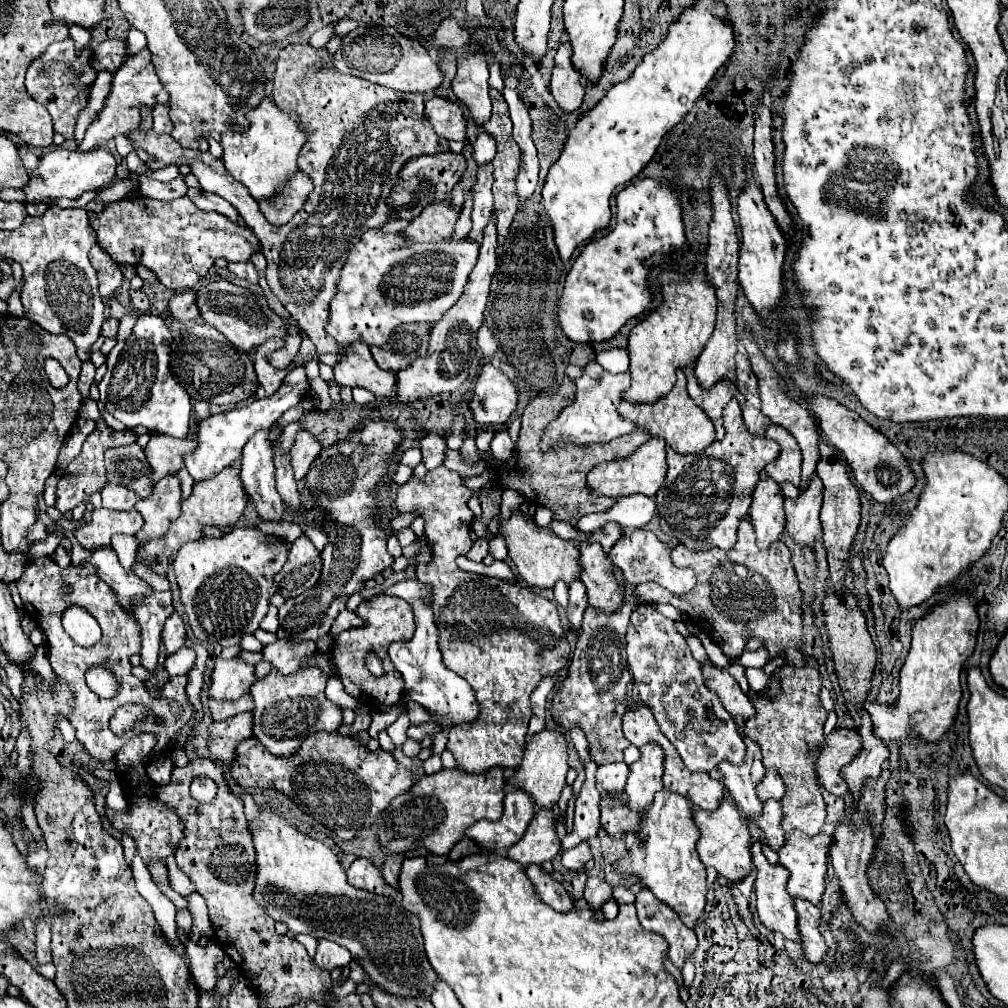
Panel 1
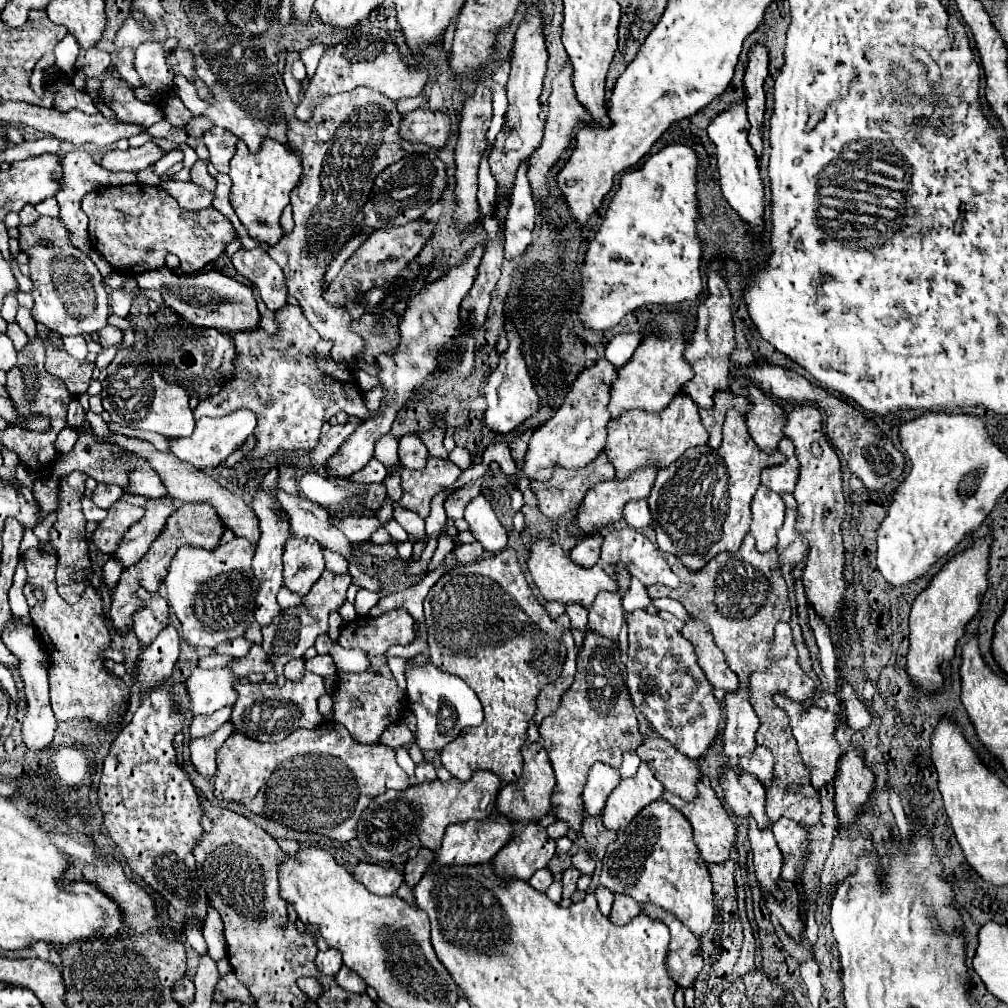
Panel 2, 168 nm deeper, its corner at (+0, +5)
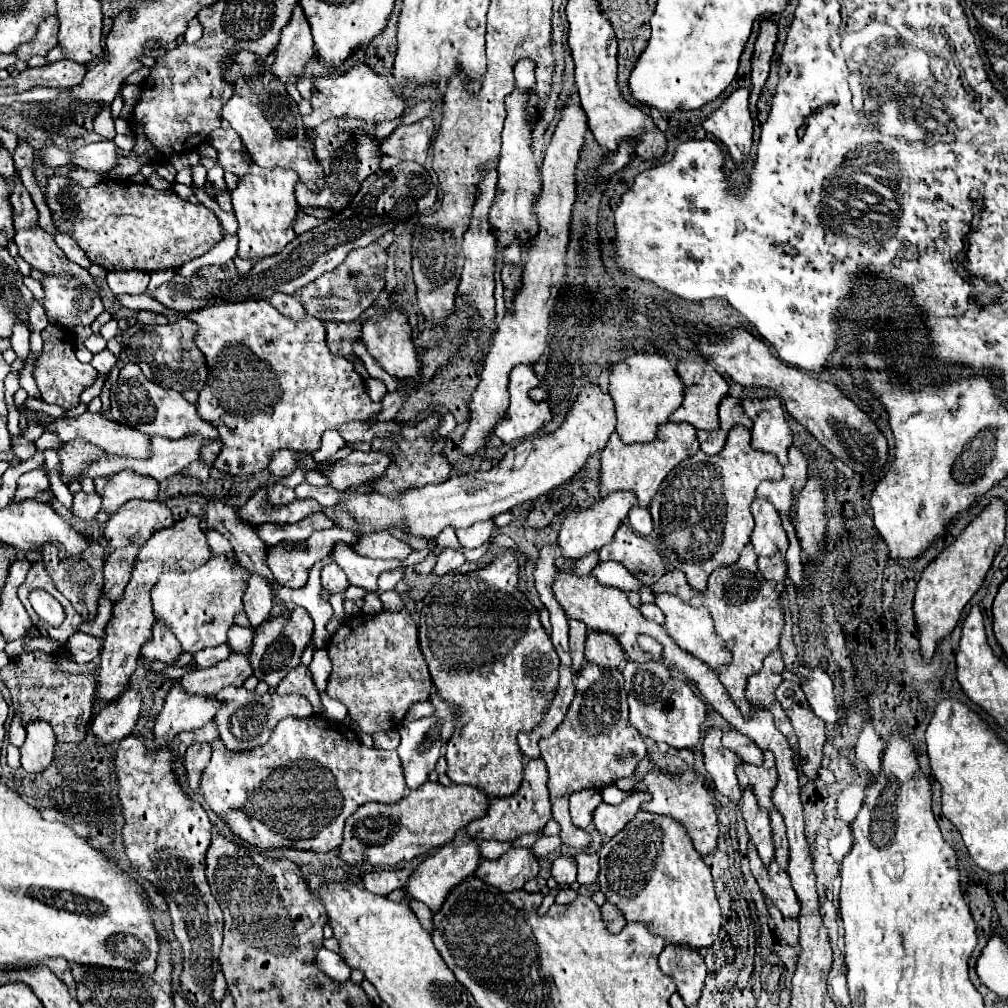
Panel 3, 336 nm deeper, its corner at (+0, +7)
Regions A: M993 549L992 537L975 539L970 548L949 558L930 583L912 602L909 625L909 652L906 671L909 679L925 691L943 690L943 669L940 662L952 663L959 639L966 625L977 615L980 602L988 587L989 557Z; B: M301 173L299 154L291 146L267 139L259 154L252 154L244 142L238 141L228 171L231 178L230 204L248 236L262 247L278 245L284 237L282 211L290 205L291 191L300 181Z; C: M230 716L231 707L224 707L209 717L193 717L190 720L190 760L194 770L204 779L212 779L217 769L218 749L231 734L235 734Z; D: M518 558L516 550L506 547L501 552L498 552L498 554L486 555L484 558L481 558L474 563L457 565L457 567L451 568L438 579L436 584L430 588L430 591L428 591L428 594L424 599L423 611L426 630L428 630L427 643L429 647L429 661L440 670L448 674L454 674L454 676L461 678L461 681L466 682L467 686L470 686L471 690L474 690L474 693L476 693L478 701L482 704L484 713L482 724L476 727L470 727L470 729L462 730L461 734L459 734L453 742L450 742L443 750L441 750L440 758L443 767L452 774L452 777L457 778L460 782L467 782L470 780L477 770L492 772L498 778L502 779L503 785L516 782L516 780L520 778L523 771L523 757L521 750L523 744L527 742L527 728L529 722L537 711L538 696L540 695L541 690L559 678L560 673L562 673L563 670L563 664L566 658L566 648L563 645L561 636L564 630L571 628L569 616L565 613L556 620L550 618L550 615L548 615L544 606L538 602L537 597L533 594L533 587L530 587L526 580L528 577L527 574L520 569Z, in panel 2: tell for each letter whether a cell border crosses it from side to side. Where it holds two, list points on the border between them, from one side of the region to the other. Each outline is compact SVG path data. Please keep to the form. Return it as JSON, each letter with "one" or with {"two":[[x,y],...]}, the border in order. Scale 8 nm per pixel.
{"A":"one","B":"one","C":{"two":[[229,721],[226,721],[203,737],[192,739]]},"D":"one"}

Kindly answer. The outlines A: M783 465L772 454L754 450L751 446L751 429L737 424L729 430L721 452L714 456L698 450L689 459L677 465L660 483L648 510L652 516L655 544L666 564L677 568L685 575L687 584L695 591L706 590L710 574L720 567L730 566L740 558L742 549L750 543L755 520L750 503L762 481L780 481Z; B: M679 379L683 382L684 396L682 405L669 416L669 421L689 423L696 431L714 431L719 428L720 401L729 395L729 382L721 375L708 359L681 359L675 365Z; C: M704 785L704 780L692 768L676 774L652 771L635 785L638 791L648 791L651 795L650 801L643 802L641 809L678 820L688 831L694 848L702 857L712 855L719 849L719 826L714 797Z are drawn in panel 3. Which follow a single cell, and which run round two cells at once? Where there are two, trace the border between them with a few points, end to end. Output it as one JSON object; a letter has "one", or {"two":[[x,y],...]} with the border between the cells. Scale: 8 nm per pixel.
{"A":"one","B":"one","C":"one"}

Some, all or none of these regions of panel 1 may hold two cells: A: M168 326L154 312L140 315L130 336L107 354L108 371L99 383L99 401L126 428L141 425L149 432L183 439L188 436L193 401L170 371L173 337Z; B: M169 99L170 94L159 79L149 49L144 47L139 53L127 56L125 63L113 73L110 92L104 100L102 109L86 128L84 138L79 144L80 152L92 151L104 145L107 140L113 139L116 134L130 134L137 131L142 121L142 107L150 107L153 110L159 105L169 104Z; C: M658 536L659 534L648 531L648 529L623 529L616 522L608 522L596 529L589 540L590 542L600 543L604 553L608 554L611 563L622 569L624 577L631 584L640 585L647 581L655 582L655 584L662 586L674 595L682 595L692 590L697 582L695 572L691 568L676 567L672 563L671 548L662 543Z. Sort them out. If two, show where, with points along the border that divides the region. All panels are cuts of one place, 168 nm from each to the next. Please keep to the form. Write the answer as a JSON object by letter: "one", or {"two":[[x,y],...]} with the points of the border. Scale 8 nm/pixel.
{"A":"one","B":"one","C":{"two":[[626,529],[613,545],[608,555]]}}

